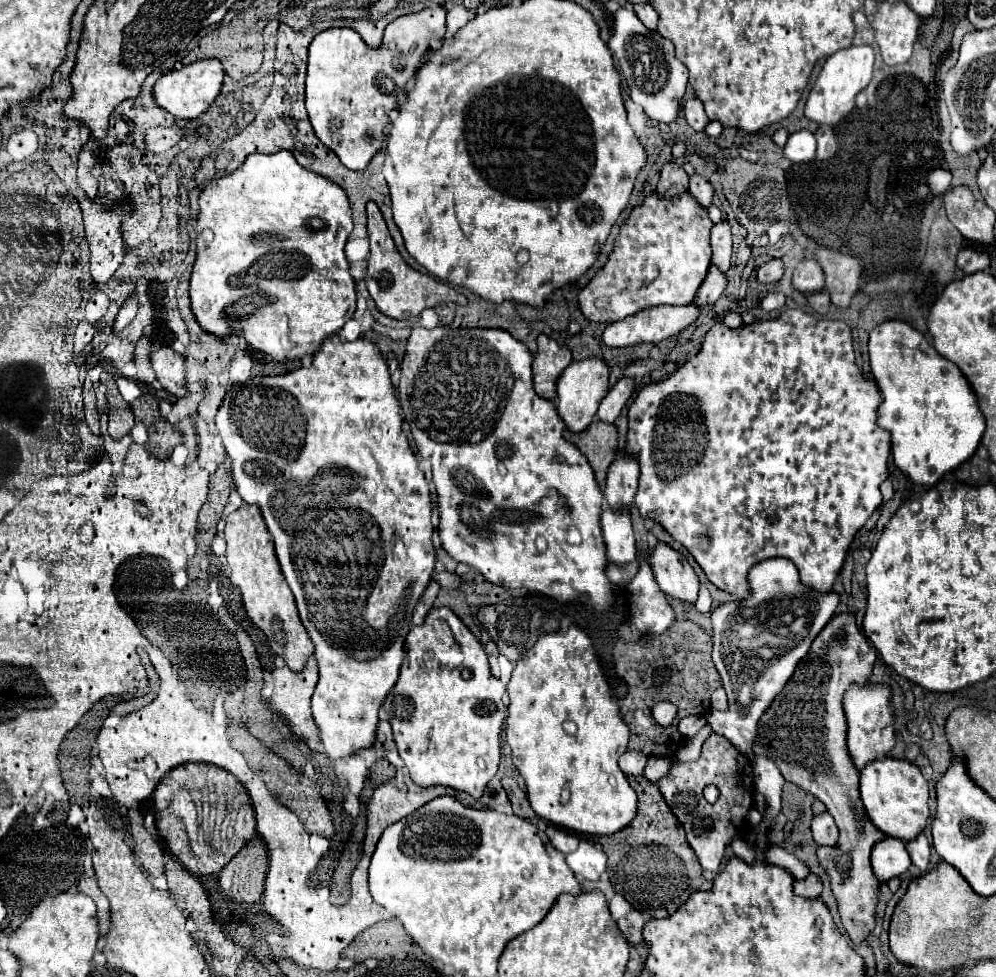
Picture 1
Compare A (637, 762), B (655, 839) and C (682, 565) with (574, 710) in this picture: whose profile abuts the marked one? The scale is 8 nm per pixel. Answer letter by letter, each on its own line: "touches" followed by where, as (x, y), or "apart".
A: touches (619, 765)
B: touches (636, 807)
C: apart

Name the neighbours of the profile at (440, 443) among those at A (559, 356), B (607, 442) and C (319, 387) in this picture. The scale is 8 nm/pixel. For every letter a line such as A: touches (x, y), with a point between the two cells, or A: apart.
A: touches (533, 385)
B: touches (584, 457)
C: touches (399, 406)

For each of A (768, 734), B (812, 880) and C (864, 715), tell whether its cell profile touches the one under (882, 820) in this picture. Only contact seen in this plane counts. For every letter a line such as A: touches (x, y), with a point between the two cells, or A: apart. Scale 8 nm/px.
A: touches (865, 809)
B: apart
C: touches (873, 760)

